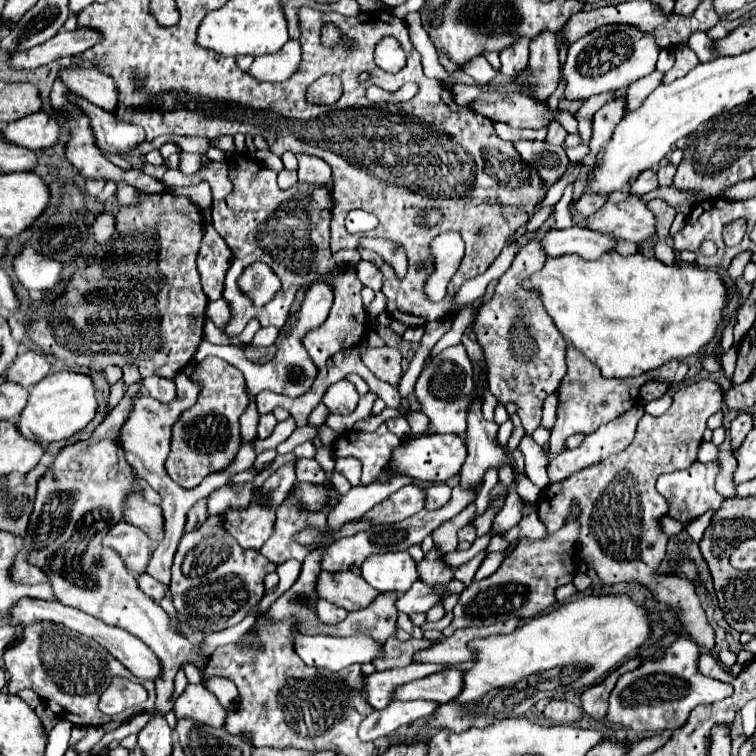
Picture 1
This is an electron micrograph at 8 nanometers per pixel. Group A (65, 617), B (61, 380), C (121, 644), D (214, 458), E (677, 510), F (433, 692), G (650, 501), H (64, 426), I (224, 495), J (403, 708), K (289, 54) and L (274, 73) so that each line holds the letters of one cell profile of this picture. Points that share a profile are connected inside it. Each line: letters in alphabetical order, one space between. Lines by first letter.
A C
B H
D
E
F
G
I
J
K L

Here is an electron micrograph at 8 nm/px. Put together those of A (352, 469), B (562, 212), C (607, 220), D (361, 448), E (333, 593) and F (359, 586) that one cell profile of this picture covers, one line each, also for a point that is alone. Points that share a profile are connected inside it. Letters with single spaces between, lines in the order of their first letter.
A
B
C
D
E F

